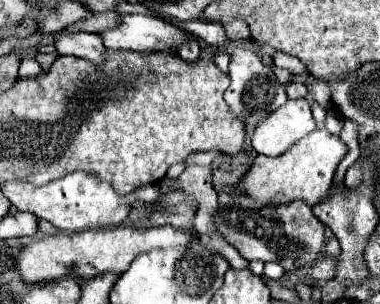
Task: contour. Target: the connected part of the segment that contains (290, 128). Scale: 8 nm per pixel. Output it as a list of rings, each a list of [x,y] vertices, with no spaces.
[[[288,100],[284,106],[276,108],[260,126],[256,126],[252,136],[252,148],[264,156],[280,156],[298,138],[310,134],[316,122],[310,112],[310,104],[300,100]]]

